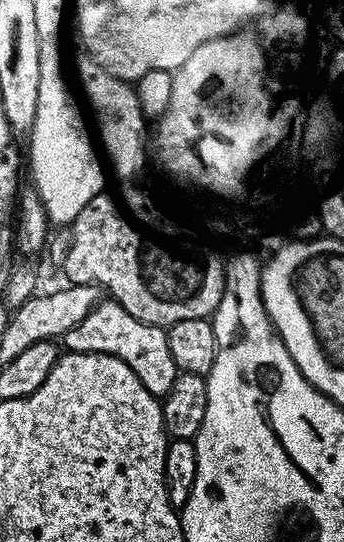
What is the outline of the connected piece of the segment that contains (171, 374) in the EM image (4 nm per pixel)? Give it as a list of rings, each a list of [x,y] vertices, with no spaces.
[[[110,298],[104,299],[95,305],[95,309],[73,330],[69,330],[61,338],[61,344],[69,352],[100,352],[121,358],[133,374],[157,398],[162,398],[169,394],[173,386],[175,377],[179,375],[179,367],[173,362],[173,354],[169,350],[169,342],[164,329],[141,322],[129,314],[129,310],[122,308],[119,303]]]

